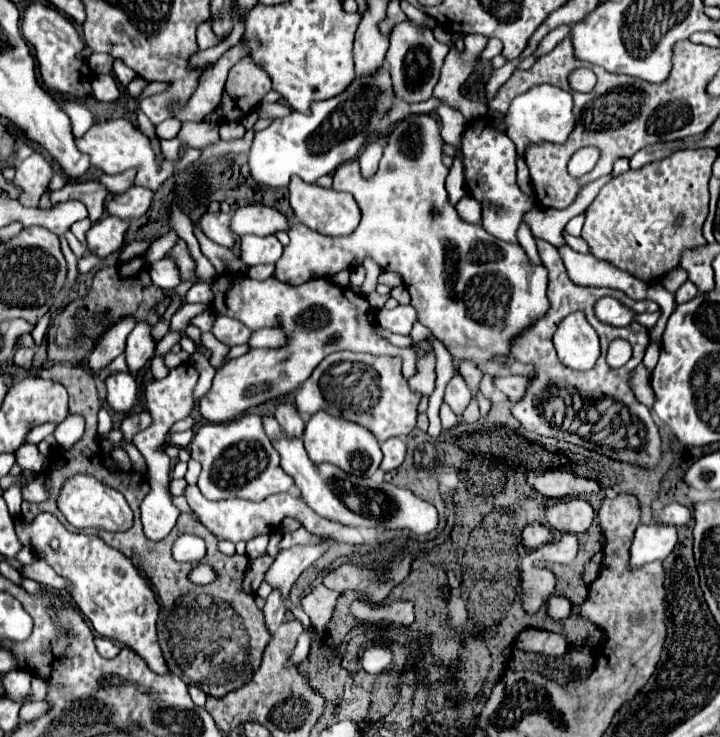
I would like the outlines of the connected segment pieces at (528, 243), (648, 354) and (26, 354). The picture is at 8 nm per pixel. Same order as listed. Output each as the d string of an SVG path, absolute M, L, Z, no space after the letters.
M523 222L523 224L519 226L519 230L517 230L517 240L519 240L519 244L525 248L527 256L529 256L533 262L541 264L541 262L539 262L539 254L537 254L537 244L535 244L535 238L533 238L533 232L531 232L529 224Z
M649 342L647 350L645 350L645 358L643 358L643 364L649 372L655 368L657 358L659 358L659 342Z
M19 346L19 348L15 350L15 364L17 364L17 366L23 366L24 369L34 373L32 370L33 355L33 349L26 348L25 346Z

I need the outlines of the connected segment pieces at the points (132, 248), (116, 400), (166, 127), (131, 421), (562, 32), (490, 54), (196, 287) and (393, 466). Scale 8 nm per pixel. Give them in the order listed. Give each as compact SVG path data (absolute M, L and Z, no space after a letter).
M135 241L122 249L119 257L119 263L130 260L131 258L142 254L151 244L151 241Z
M115 372L105 378L107 402L115 412L127 414L137 398L137 384L129 372Z
M171 118L171 120L165 120L161 122L159 126L155 126L155 132L161 136L161 138L175 138L181 130L181 122L177 118Z
M141 410L141 412L131 412L123 418L121 422L121 432L123 432L123 440L125 442L131 442L133 434L137 434L139 430L147 428L151 424L151 416L147 410Z
M559 26L559 28L555 28L553 32L549 32L549 34L545 36L545 40L541 42L541 46L537 48L535 56L543 56L543 54L551 52L567 34L569 34L569 26Z
M491 38L491 40L487 42L487 48L483 50L481 58L487 58L487 60L491 60L491 58L495 58L497 54L501 54L501 50L503 50L503 44L501 44L497 38Z
M194 284L186 294L187 303L202 303L211 305L213 301L213 293L209 284Z
M389 438L387 442L381 444L381 452L383 452L381 470L383 472L393 472L403 464L405 454L407 454L407 446L401 438Z

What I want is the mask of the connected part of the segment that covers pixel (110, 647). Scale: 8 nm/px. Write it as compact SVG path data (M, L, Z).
M95 636L95 646L97 646L97 652L103 656L103 658L115 658L119 654L119 644L109 640L109 638L103 638L103 636Z

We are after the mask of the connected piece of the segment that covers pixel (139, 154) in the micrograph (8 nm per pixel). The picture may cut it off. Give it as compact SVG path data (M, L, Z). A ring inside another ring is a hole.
M123 118L95 122L95 126L83 138L77 138L75 144L79 146L81 152L89 154L91 164L101 168L105 174L115 176L115 174L123 174L125 170L131 170L131 168L137 170L135 178L133 178L133 186L157 190L165 180L169 180L177 172L177 164L165 156L163 156L163 160L159 160L159 156L153 150L151 138L145 136L139 128L135 128L129 120L123 120Z

